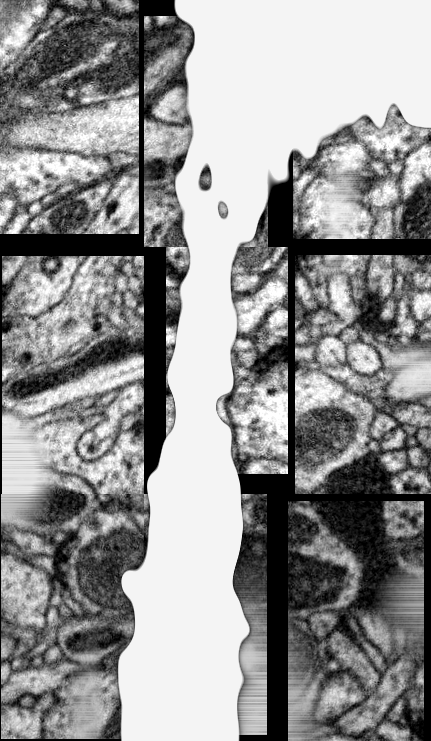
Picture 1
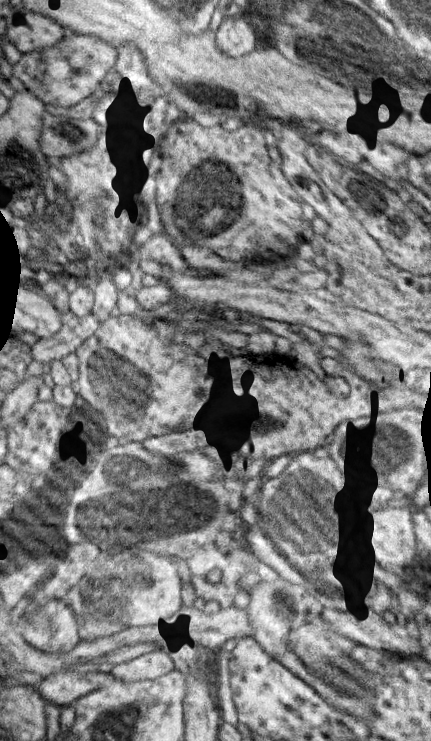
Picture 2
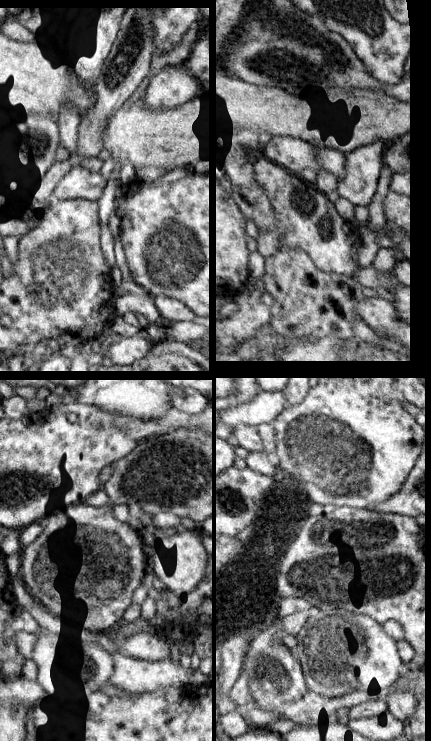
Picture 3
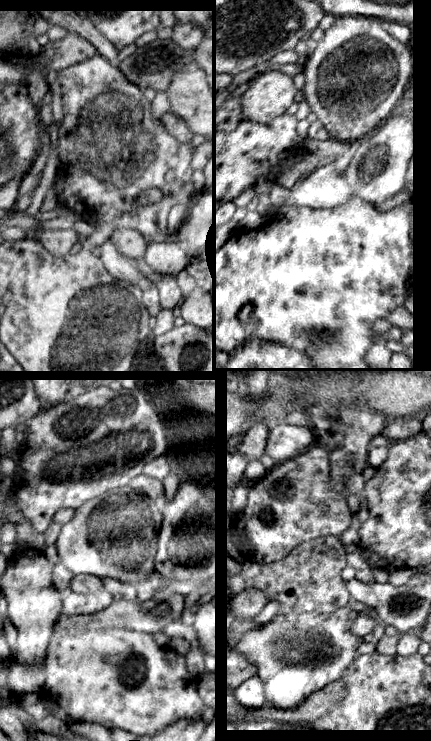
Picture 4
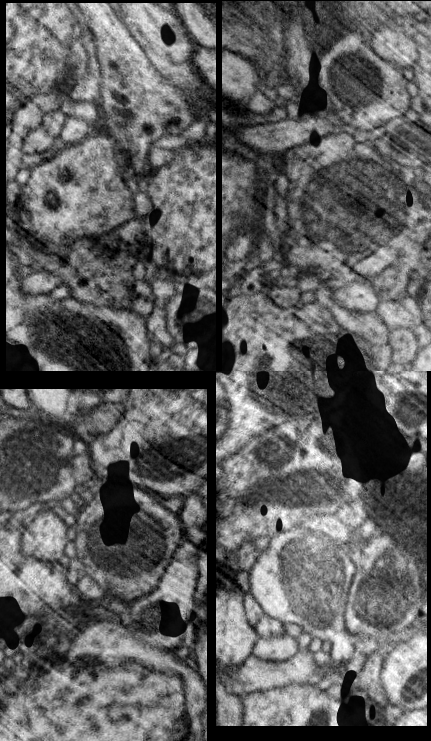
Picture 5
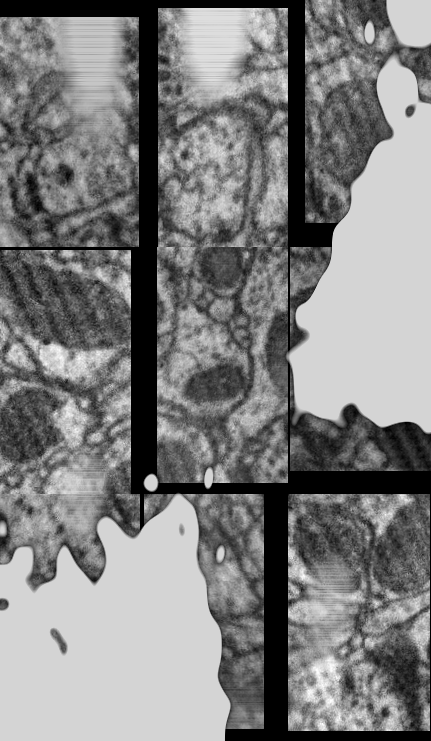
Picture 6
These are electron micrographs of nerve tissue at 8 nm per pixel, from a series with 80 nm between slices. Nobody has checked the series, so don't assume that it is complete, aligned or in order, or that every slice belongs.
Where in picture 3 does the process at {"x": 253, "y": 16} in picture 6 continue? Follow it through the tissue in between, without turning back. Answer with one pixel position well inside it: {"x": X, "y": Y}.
{"x": 171, "y": 88}

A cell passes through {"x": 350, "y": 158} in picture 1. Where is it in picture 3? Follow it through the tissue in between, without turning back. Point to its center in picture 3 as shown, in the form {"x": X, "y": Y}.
{"x": 77, "y": 183}

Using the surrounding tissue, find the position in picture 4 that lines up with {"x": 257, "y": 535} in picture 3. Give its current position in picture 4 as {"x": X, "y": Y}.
{"x": 180, "y": 393}

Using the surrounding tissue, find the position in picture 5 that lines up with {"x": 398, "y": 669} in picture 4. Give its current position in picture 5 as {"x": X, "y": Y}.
{"x": 164, "y": 405}

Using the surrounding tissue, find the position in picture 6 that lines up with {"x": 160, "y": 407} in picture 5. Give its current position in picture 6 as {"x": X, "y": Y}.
{"x": 202, "y": 335}

